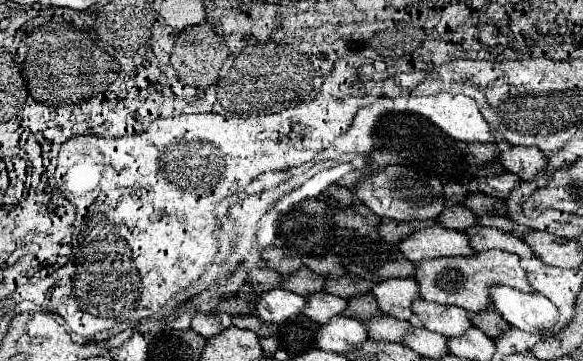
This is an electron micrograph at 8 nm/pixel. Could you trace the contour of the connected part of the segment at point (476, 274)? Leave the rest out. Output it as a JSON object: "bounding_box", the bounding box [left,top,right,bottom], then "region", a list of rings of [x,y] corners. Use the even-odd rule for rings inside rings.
{"bounding_box":[413,251,533,311],"region":[[[479,251],[471,257],[439,257],[439,259],[423,259],[415,263],[413,279],[419,285],[421,297],[427,301],[435,301],[441,305],[459,305],[467,311],[483,311],[491,305],[489,287],[495,285],[511,285],[515,289],[533,291],[527,283],[525,271],[519,267],[519,257],[507,251]]]}

